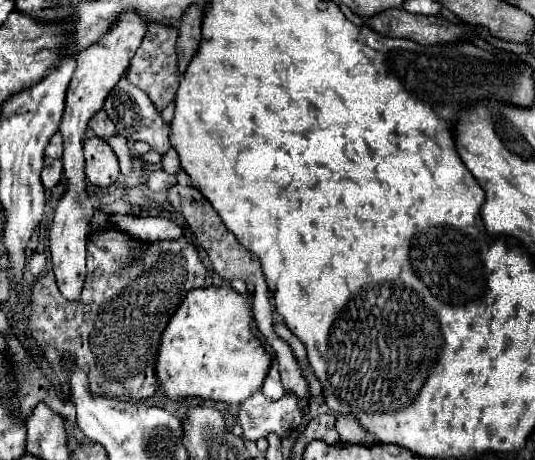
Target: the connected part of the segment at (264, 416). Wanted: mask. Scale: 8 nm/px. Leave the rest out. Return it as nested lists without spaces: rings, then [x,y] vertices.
[[[261,390],[251,394],[239,404],[239,424],[243,428],[243,440],[257,442],[267,432],[275,432],[281,438],[291,436],[291,432],[303,422],[307,410],[297,406],[297,396],[285,393],[278,401],[263,398]]]

